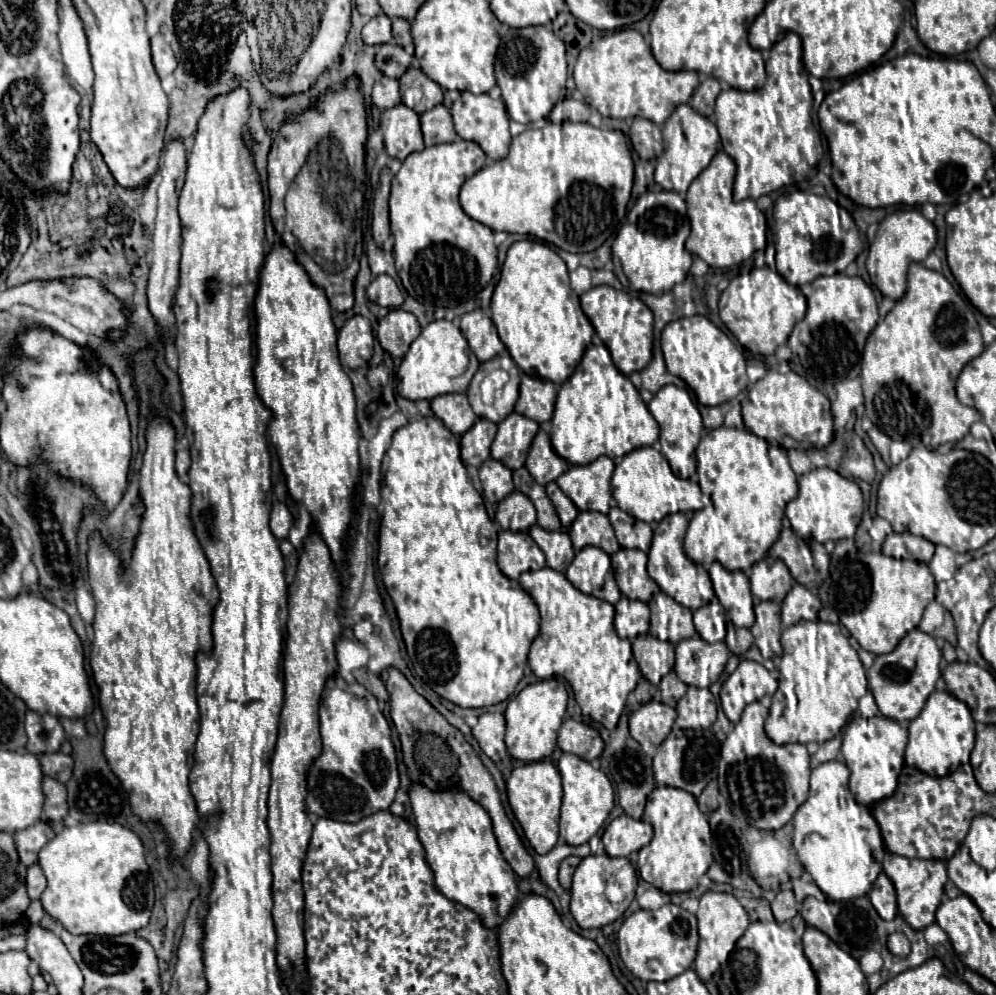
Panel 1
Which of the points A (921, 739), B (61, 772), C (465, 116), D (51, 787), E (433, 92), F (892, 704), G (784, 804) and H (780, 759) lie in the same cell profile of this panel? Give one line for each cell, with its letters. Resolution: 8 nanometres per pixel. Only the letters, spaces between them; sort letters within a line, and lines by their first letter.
A
B
C
D
E
F
G H

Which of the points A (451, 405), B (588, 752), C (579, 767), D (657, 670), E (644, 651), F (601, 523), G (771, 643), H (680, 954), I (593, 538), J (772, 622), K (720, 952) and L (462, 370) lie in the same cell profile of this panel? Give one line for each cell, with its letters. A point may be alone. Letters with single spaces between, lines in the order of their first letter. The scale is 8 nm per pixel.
A
B
C
D E
F I
G J
H
K
L

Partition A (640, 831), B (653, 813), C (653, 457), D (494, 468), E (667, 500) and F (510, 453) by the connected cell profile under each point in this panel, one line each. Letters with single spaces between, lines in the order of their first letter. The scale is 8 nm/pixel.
A
B
C E
D
F

